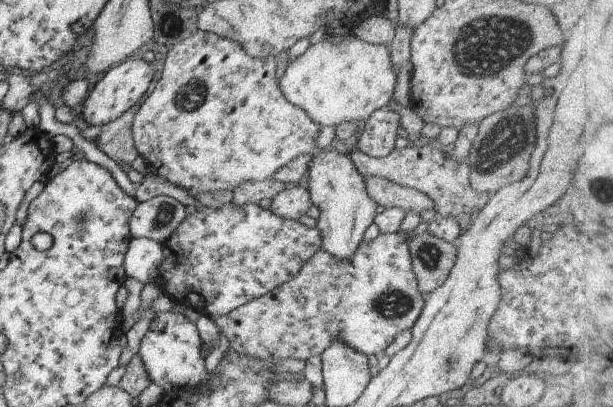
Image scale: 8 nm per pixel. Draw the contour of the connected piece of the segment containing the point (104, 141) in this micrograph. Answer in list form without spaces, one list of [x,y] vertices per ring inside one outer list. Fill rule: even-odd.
[[[135,104],[121,116],[117,116],[116,120],[111,120],[108,124],[99,124],[99,126],[83,125],[81,120],[75,120],[75,127],[79,129],[79,134],[83,138],[93,140],[99,151],[115,163],[129,166],[129,170],[125,174],[135,186],[140,184],[144,178],[140,172],[131,167],[131,162],[138,154],[133,146],[129,128],[131,128],[137,108],[139,105]]]

